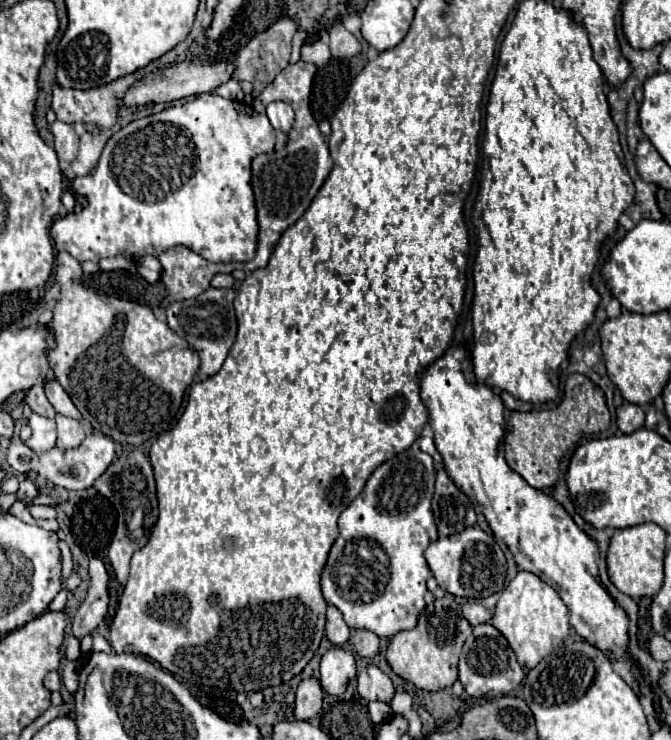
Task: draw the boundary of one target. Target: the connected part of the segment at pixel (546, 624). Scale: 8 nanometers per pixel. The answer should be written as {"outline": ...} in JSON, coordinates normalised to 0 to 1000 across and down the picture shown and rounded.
{"outline":[[[773,772],[770,780],[744,801],[744,812],[732,842],[759,866],[779,904],[794,904],[848,858],[848,826],[830,799],[788,772]]]}

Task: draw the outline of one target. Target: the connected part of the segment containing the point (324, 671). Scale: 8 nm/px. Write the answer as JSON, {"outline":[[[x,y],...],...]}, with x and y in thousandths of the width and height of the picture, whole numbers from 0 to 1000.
{"outline":[[[496,874],[478,888],[478,928],[490,939],[508,939],[517,931],[520,918],[526,918],[532,909],[529,888],[520,877]]]}

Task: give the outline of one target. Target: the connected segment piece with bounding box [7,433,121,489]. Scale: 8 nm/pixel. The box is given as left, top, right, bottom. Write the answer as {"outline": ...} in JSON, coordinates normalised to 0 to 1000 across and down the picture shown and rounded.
{"outline":[[[139,585],[139,588],[130,588],[127,596],[112,604],[112,607],[88,607],[88,604],[79,604],[76,609],[70,612],[49,612],[43,604],[34,601],[34,596],[28,591],[19,593],[16,604],[13,604],[13,612],[10,612],[10,623],[13,628],[25,636],[25,639],[58,639],[67,650],[79,653],[82,658],[94,658],[94,661],[130,661],[136,658],[156,636],[159,631],[171,623],[171,618],[177,618],[180,612],[180,601],[171,599],[168,593],[156,591],[154,585]]]}

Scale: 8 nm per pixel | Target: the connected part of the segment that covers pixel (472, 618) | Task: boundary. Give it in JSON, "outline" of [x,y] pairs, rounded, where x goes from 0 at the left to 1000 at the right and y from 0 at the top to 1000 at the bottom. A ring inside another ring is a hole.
{"outline":[[[693,815],[690,818],[690,834],[708,847],[708,845],[726,842],[732,836],[732,828],[729,828],[729,823],[723,823],[714,815]]]}

